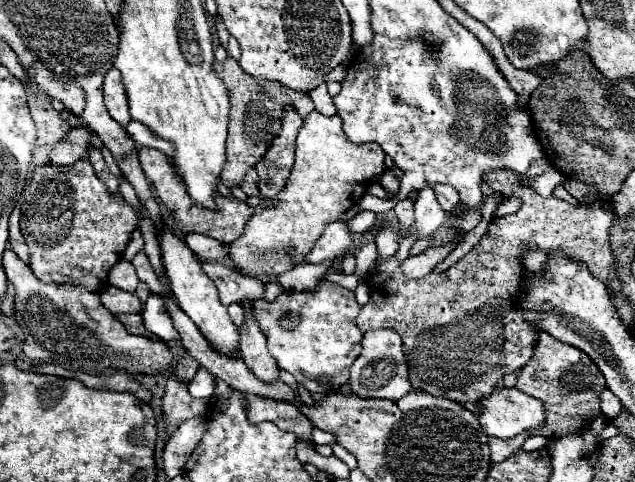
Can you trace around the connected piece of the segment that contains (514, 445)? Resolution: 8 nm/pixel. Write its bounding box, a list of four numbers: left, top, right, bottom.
[490,435,528,463]

